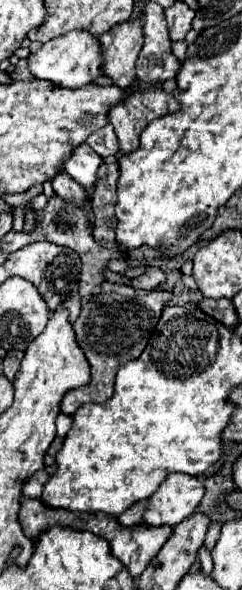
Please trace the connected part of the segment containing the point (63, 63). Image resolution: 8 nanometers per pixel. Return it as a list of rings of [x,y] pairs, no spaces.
[[[69,31],[61,37],[55,37],[45,43],[37,53],[29,55],[29,71],[37,79],[51,81],[59,87],[85,87],[103,77],[103,49],[99,47],[99,37],[87,35],[85,31]]]

